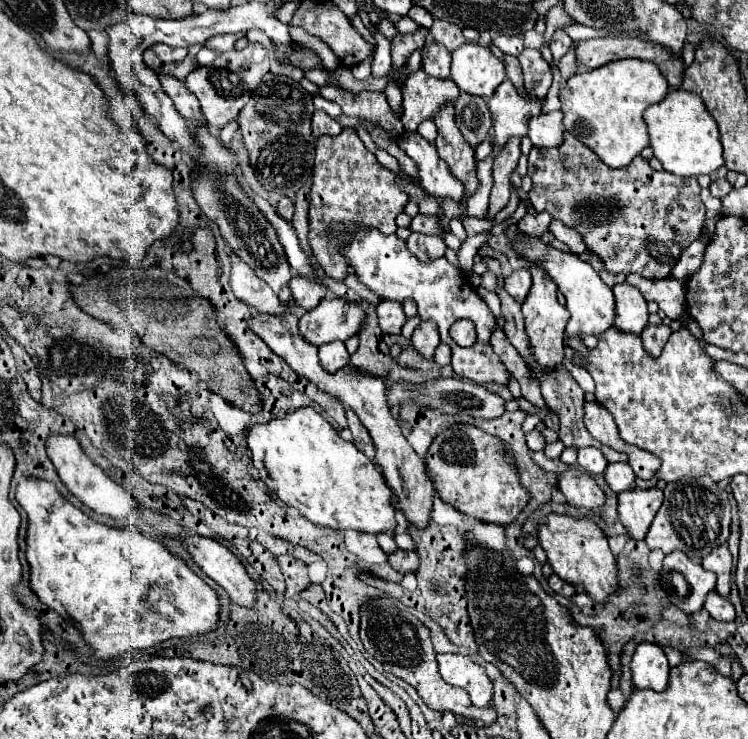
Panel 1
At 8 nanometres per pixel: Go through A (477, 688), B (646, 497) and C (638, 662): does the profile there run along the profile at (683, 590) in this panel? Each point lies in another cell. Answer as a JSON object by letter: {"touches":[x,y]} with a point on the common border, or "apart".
{"A":"apart","B":"apart","C":"apart"}

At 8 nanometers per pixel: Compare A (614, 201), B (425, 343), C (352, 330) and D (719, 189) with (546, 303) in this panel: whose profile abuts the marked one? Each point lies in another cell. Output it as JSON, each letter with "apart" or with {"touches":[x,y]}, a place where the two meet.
{"A":"apart","B":"apart","C":"apart","D":"apart"}

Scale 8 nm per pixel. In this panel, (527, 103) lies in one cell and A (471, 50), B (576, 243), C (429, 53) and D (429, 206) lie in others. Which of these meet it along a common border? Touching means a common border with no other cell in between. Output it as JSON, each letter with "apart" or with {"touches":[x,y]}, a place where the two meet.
{"A":{"touches":[494,90]},"B":"apart","C":"apart","D":"apart"}

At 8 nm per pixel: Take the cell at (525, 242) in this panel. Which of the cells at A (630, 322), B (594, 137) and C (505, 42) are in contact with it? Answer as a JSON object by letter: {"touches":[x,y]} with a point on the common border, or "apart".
{"A":{"touches":[615,305]},"B":"apart","C":"apart"}

